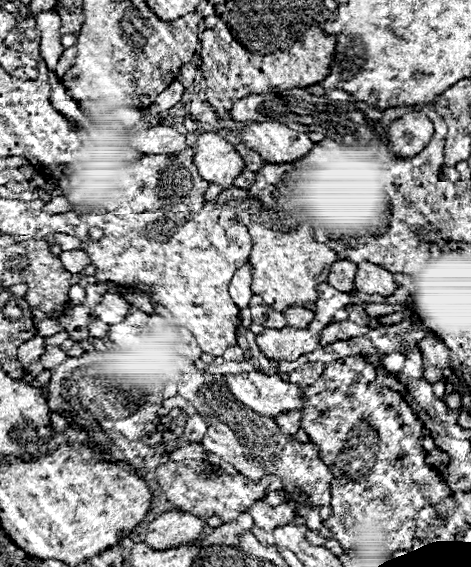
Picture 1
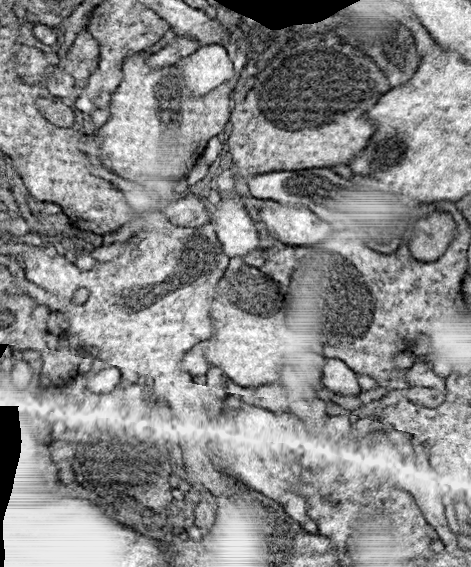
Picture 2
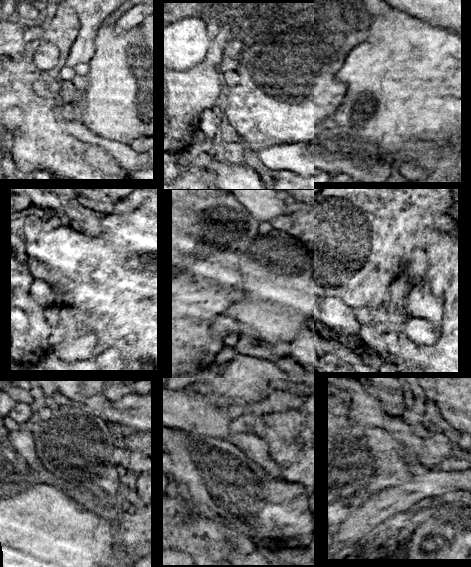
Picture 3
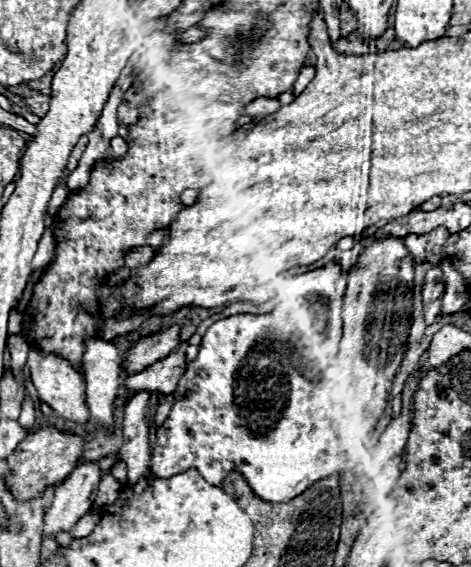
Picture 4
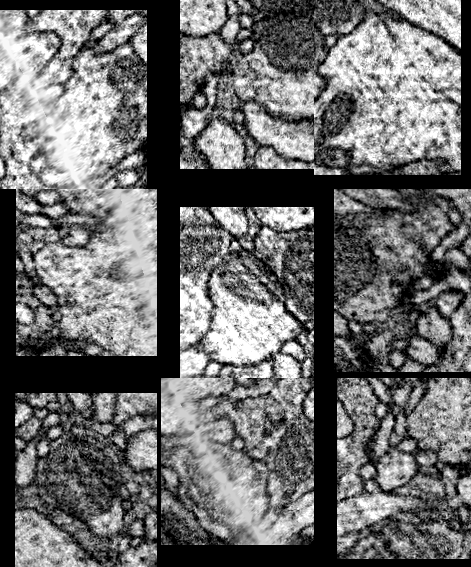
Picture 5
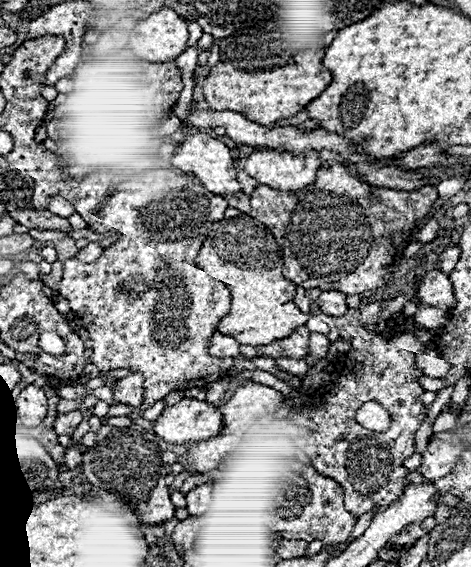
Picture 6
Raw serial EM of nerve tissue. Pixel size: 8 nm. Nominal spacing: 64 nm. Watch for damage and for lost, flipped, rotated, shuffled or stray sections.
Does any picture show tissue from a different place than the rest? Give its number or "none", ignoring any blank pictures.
4

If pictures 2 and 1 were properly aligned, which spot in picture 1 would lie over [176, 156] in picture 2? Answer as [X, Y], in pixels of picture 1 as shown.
[145, 85]

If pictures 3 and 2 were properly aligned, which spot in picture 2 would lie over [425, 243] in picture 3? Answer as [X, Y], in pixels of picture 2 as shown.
[430, 330]

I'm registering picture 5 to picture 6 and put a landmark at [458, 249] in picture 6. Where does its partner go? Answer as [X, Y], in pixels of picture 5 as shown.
[462, 288]

